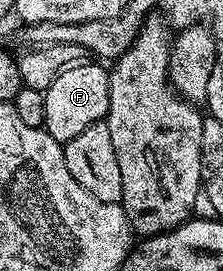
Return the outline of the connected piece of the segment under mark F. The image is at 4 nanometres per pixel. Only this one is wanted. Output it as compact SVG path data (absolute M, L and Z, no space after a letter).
M100 62L70 66L70 70L62 70L62 74L58 74L58 78L54 78L43 93L46 110L43 129L50 134L50 138L66 145L74 134L82 134L86 126L107 117L110 104L109 69Z

